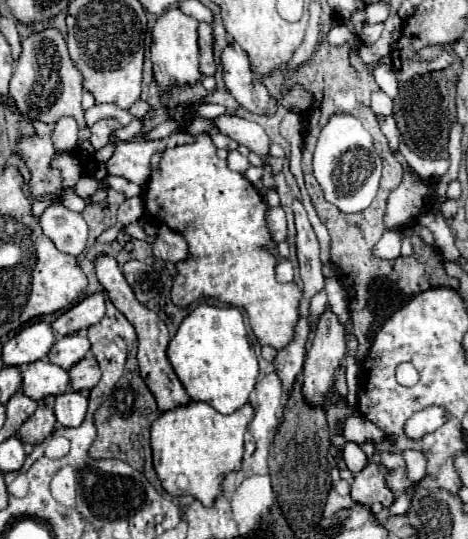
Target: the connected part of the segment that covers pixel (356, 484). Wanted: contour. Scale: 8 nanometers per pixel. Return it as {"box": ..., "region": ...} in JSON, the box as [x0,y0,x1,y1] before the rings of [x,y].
{"box":[351,463,395,513],"region":[[[367,463],[351,485],[351,497],[353,501],[371,507],[375,513],[379,513],[385,505],[389,507],[395,501],[395,493],[387,487],[385,467],[381,463]]]}

